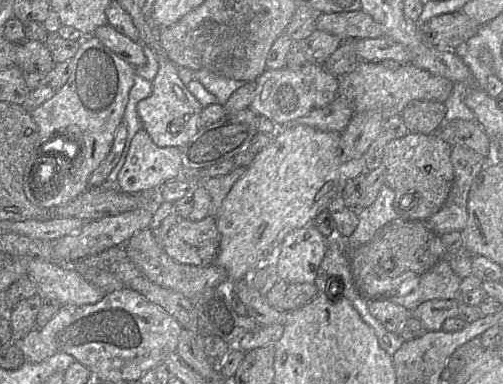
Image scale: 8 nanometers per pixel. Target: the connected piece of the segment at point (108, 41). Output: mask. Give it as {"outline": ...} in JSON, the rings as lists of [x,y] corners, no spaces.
{"outline":[[[110,24],[98,27],[93,36],[133,67],[140,67],[146,64],[147,58],[142,44],[139,41],[130,40],[127,36],[115,30]]]}

